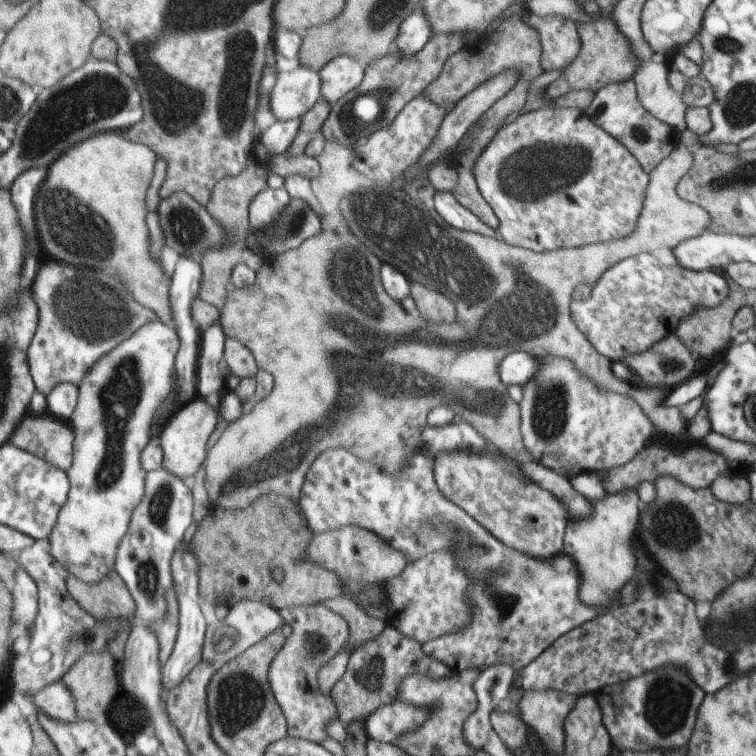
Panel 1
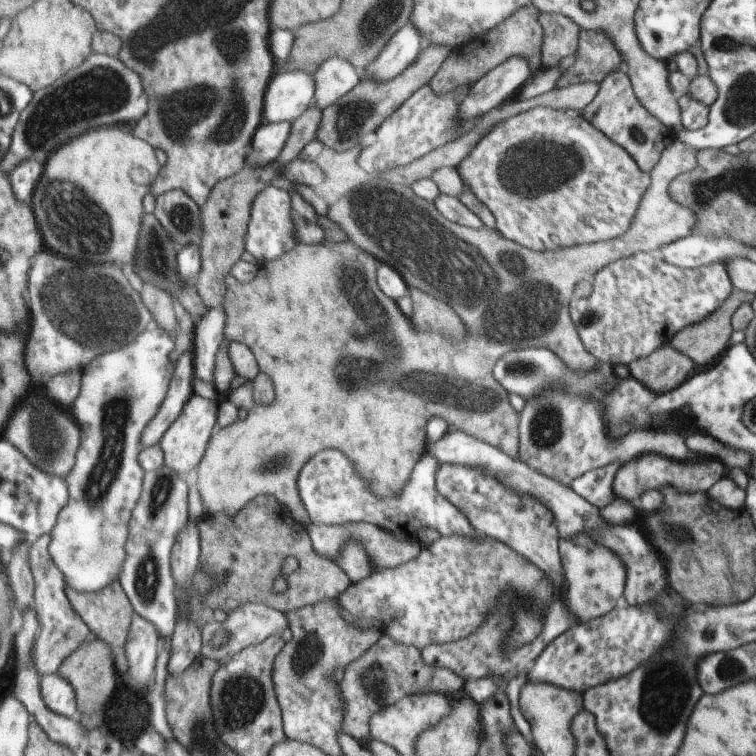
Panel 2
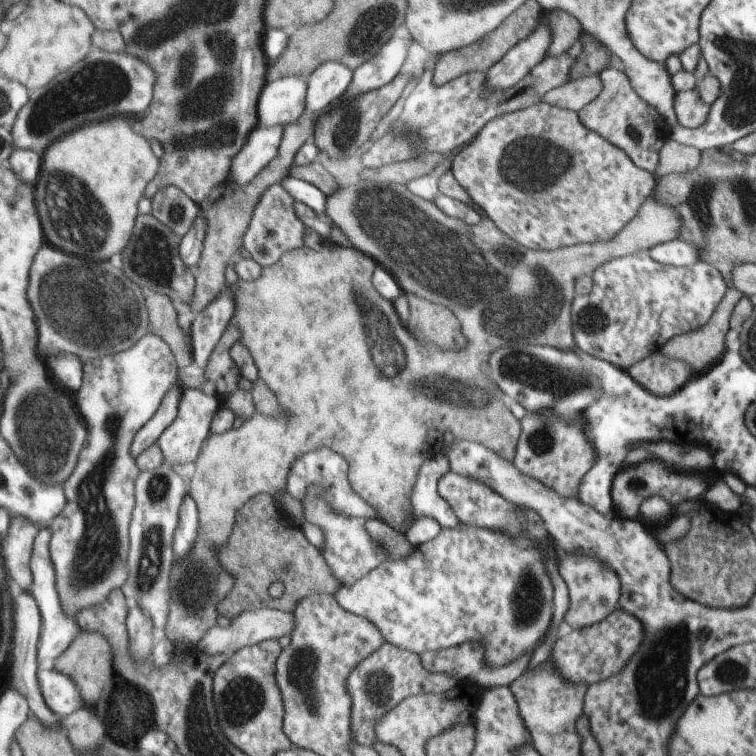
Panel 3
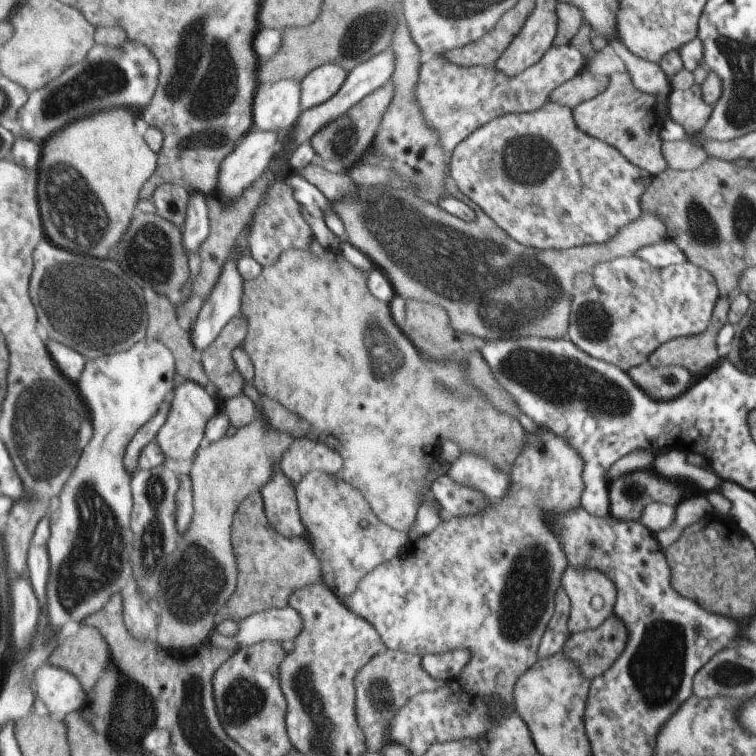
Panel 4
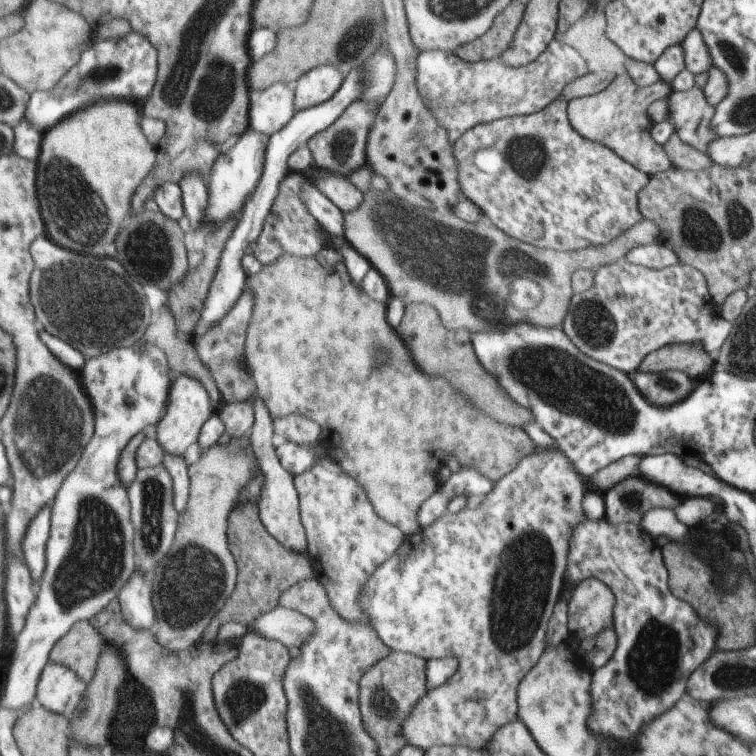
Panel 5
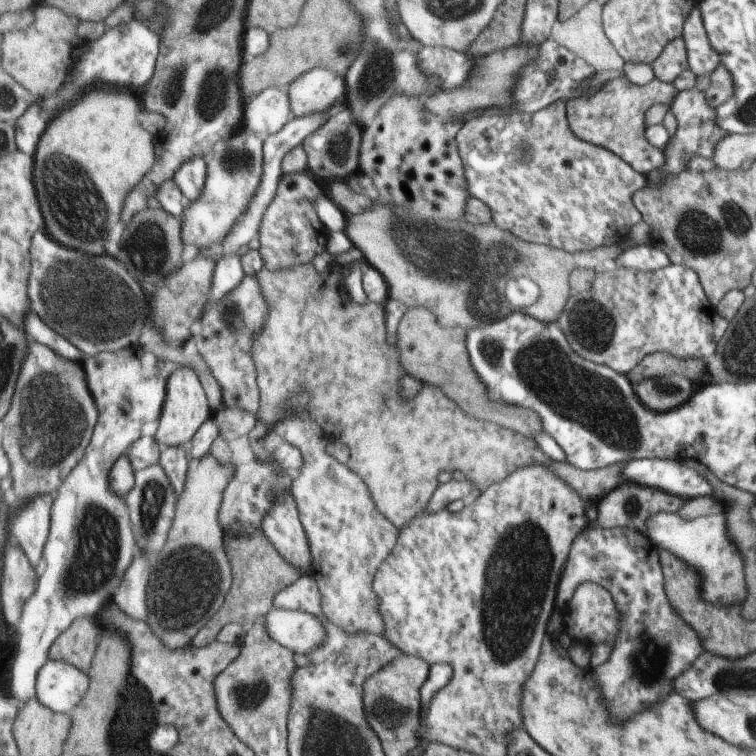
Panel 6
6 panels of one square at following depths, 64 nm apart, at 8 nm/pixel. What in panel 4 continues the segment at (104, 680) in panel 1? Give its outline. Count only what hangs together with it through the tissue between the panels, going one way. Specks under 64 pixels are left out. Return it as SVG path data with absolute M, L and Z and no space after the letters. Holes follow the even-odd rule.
M81 626L77 634L65 636L59 642L57 650L49 658L49 664L73 672L87 694L91 694L109 670L111 658L113 650L103 632L93 626Z

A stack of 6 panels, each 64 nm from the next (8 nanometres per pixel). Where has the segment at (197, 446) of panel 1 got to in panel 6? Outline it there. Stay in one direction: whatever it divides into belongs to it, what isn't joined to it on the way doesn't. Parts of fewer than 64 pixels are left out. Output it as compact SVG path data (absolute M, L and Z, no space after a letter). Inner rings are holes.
M179 368L171 378L169 378L169 394L167 394L167 404L163 408L161 422L157 426L155 438L159 440L161 448L187 448L195 440L195 432L207 422L209 418L209 402L205 400L205 390L191 368Z

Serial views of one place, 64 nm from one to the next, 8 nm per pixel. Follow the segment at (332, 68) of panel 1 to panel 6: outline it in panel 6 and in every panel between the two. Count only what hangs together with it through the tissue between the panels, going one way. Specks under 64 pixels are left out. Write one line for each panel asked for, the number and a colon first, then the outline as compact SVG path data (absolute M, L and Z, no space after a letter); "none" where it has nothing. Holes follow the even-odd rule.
2: M329 58L319 66L313 74L317 78L315 86L315 106L327 108L351 92L363 78L361 70L353 66L353 62L343 58Z
3: M325 62L309 74L307 112L319 116L327 106L335 104L347 88L351 88L355 72L341 62Z
4: M323 64L323 66L315 68L313 72L309 72L301 80L303 112L317 108L317 106L325 104L327 100L331 100L331 96L335 96L343 88L343 84L347 80L345 76L349 76L349 74L339 64Z
5: M319 66L319 68L313 68L311 72L303 74L295 86L295 110L301 112L301 110L307 110L307 108L315 108L319 104L325 104L327 100L331 100L341 84L345 82L343 72L335 66Z
6: M315 68L287 86L293 118L329 110L343 94L343 78L327 68Z

